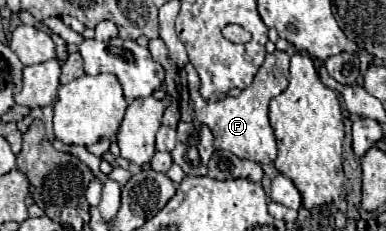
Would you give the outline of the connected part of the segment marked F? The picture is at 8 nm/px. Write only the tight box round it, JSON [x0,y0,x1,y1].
[179,51,289,163]

